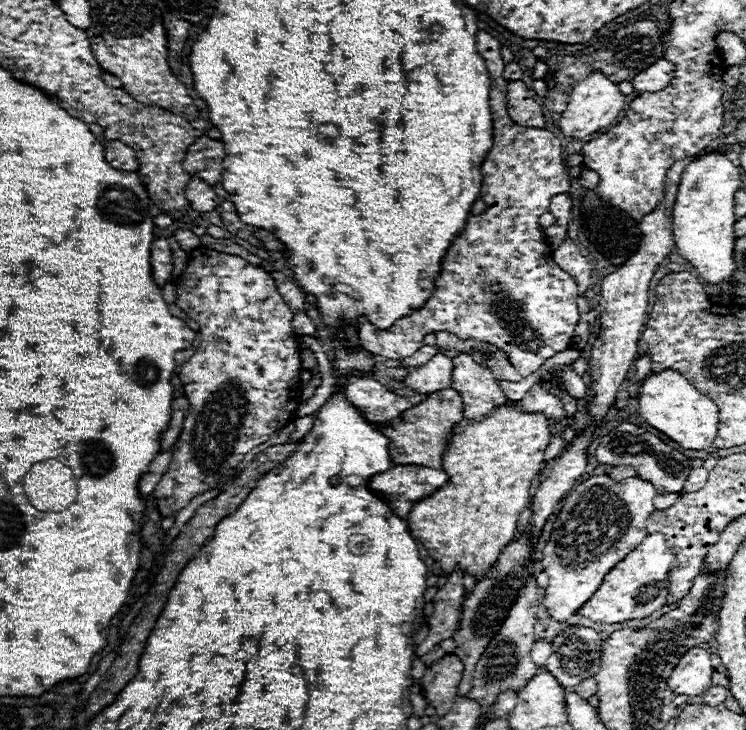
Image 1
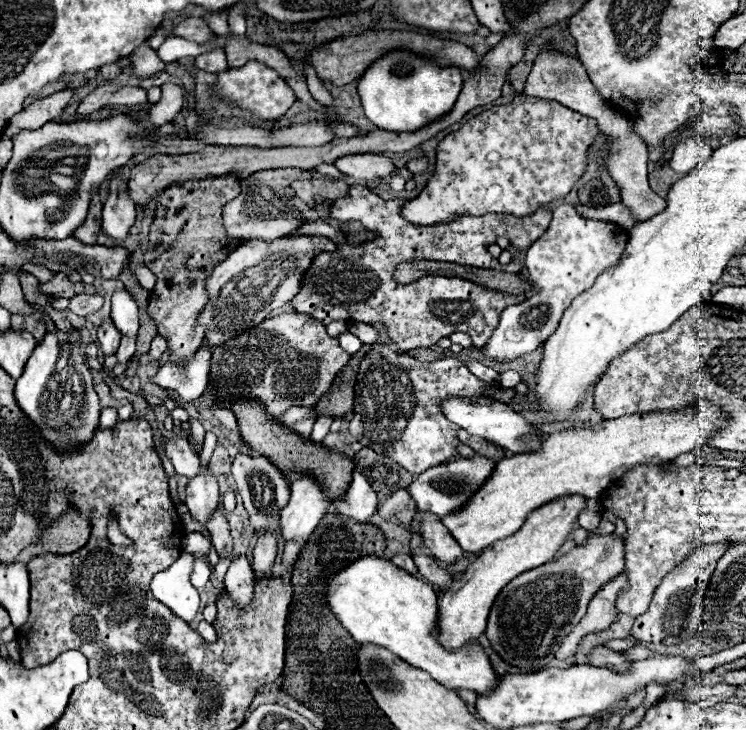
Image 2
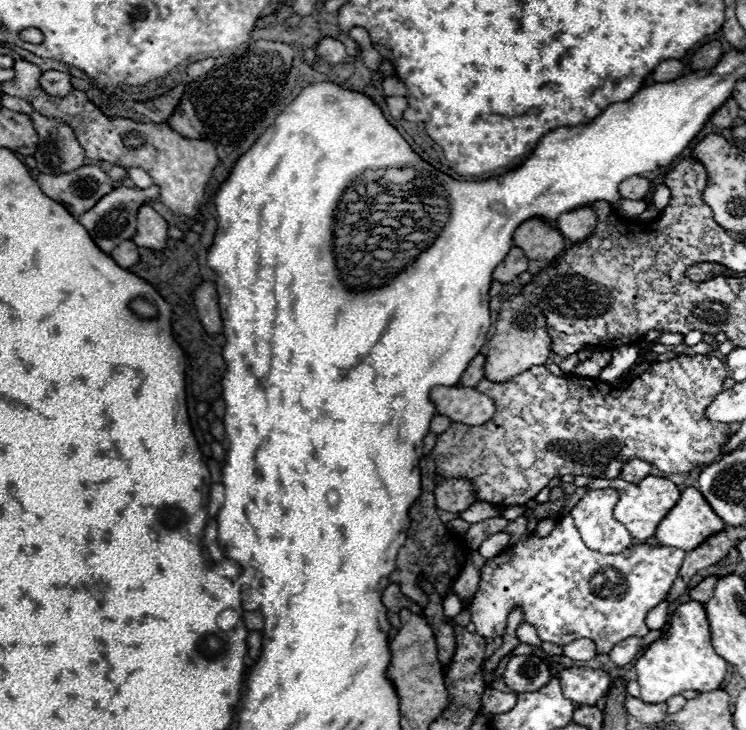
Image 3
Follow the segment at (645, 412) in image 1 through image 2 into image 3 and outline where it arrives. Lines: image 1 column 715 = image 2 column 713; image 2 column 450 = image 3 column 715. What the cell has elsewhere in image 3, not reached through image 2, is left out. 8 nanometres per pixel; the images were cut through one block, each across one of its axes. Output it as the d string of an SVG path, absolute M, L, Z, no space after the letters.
M688 486L682 490L676 508L672 508L660 522L660 528L656 528L656 538L662 546L674 546L688 552L720 530L724 530L724 522L712 512L704 496Z

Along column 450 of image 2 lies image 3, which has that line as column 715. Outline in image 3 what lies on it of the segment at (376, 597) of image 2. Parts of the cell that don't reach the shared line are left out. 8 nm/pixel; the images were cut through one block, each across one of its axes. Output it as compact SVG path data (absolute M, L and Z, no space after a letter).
M686 602L676 608L670 622L668 638L658 638L652 642L644 654L636 660L636 674L640 684L640 700L648 704L668 702L672 696L684 690L712 692L718 690L728 672L728 662L718 656L710 642L710 626L706 620L706 610L700 602Z

